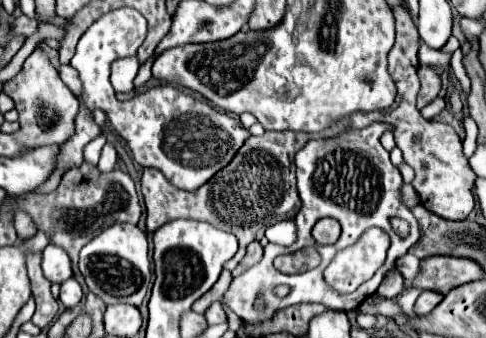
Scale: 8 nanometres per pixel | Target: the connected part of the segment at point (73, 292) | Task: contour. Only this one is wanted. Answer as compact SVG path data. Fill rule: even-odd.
M69 278L69 280L65 280L61 284L59 300L63 302L65 308L75 308L81 302L81 296L83 296L83 292L81 292L81 286L79 286L79 282L75 278Z

